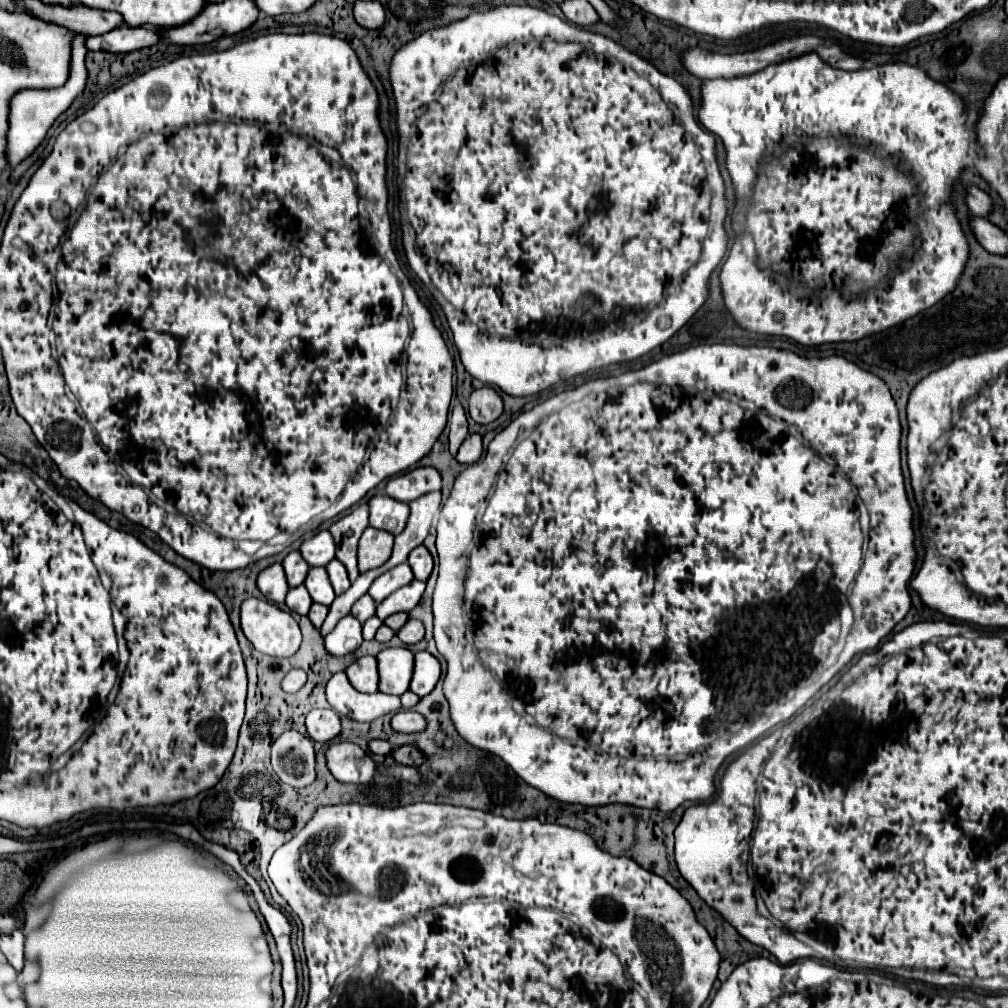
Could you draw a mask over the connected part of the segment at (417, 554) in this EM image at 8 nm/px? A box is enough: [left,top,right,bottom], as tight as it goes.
[407,546,433,582]

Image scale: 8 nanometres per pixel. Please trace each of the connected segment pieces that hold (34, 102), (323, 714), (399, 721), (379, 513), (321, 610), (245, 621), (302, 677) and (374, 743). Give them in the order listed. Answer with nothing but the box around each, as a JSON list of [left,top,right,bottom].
[[5,34,87,168],[305,710,341,742],[391,710,427,734],[369,496,409,536],[309,604,327,628],[241,598,301,658],[281,670,307,692],[369,740,393,756]]

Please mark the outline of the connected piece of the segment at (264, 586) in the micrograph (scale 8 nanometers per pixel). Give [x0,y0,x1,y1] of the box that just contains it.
[257,564,289,604]

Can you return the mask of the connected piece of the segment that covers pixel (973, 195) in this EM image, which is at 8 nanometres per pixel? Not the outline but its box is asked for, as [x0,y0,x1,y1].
[967,186,995,218]

